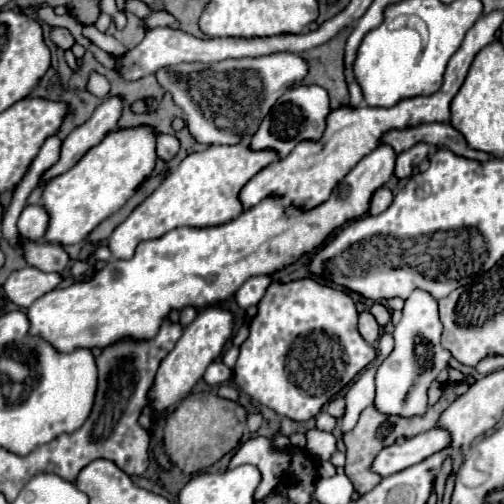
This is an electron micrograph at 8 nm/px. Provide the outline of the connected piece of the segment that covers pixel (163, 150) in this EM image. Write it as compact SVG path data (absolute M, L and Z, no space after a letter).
M160 133L156 139L156 151L158 151L158 157L162 161L170 161L180 151L180 141L174 135L162 135Z

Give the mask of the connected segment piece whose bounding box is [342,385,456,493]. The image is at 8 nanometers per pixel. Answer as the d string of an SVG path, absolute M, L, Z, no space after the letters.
M446 385L446 387L444 387L444 395L440 397L440 401L438 401L436 405L432 405L432 407L426 411L426 415L414 417L414 419L410 419L410 421L406 421L406 419L402 419L402 417L386 417L386 415L378 413L374 407L366 407L366 409L360 413L360 419L358 419L356 427L354 427L352 431L348 431L348 433L342 435L342 441L344 441L344 445L346 445L346 467L344 467L344 469L346 469L348 479L354 483L354 489L356 489L358 493L368 493L370 489L374 489L374 487L382 481L382 477L372 471L374 457L376 457L384 447L392 445L398 437L412 439L412 437L416 437L418 433L424 433L426 429L432 429L432 427L438 423L442 411L454 401L454 397L456 397L456 395L454 395L454 385Z

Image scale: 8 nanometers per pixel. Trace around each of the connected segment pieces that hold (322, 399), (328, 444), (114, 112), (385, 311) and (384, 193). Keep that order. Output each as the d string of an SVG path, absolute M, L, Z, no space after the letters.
M312 277L288 283L272 281L258 303L256 317L250 321L250 335L240 345L240 355L234 365L234 383L254 401L274 409L278 415L294 421L308 421L316 417L322 405L346 387L374 357L376 347L360 335L358 311L346 291L322 285Z
M314 427L306 433L306 451L320 463L328 461L330 455L336 451L336 437L328 431L320 431Z
M112 97L106 103L102 103L84 125L76 127L62 141L60 159L50 169L46 169L42 173L40 183L48 183L50 179L54 179L54 177L62 175L64 171L72 169L84 157L84 153L90 147L94 147L108 131L116 129L116 123L120 119L120 111L122 111L122 105L120 105L120 99L118 97Z
M376 301L376 303L370 305L370 309L372 309L372 313L374 313L374 317L376 317L376 321L378 321L380 327L384 327L390 321L390 309L384 303Z
M380 187L376 193L374 193L374 197L372 197L372 205L370 205L370 215L378 215L378 213L382 213L382 211L386 211L388 207L390 207L390 201L394 199L394 195L392 195L392 191L388 189L388 187Z

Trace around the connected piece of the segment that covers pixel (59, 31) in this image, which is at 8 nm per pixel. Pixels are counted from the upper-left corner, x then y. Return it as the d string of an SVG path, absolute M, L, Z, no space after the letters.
M54 27L54 29L52 29L52 41L54 41L58 47L62 47L64 51L72 49L72 45L76 43L74 37L72 37L72 33L70 33L68 29L62 29L62 27Z

